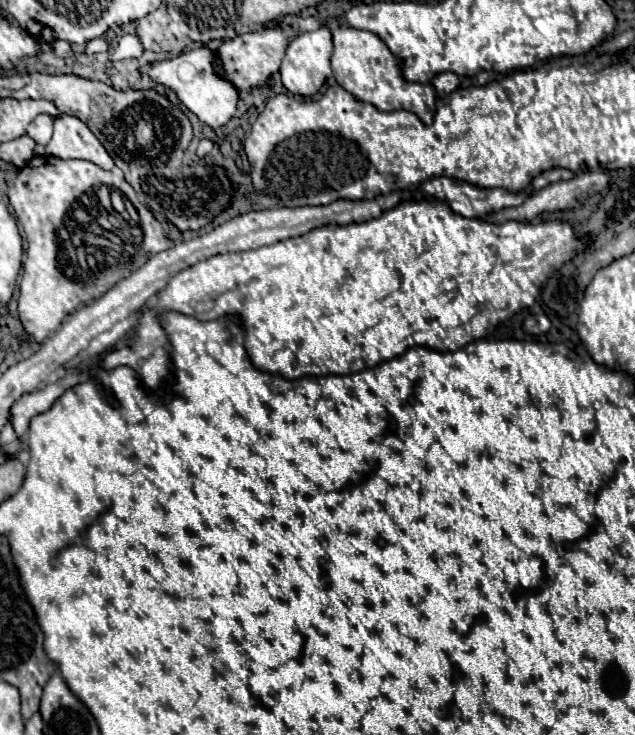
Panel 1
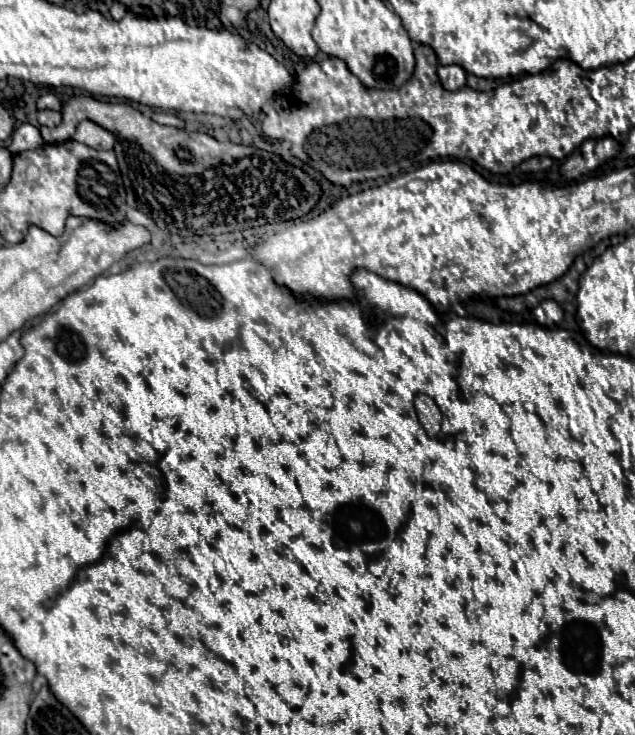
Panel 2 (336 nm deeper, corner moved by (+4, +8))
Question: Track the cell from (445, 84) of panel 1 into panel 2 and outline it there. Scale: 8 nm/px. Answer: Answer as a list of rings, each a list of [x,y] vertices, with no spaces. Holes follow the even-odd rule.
[[[458,64],[438,66],[438,76],[446,90],[460,90],[466,84],[466,70]]]

